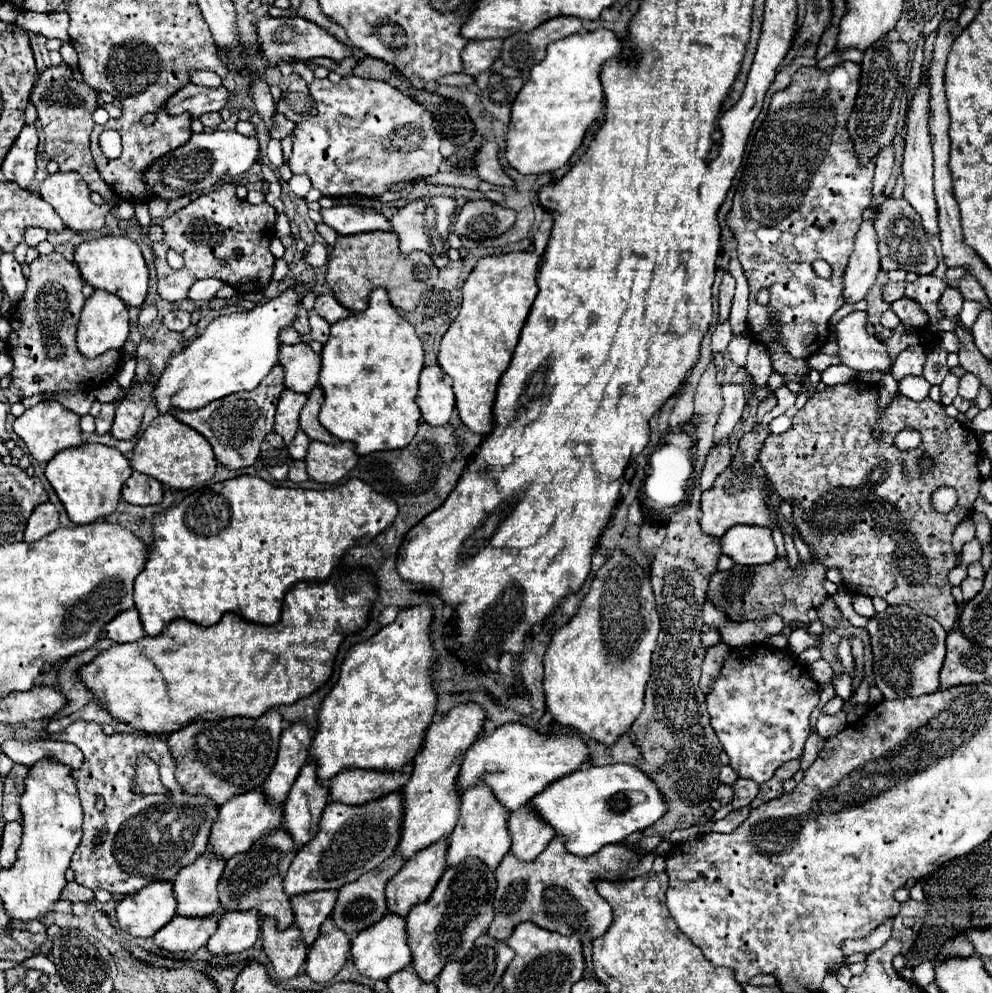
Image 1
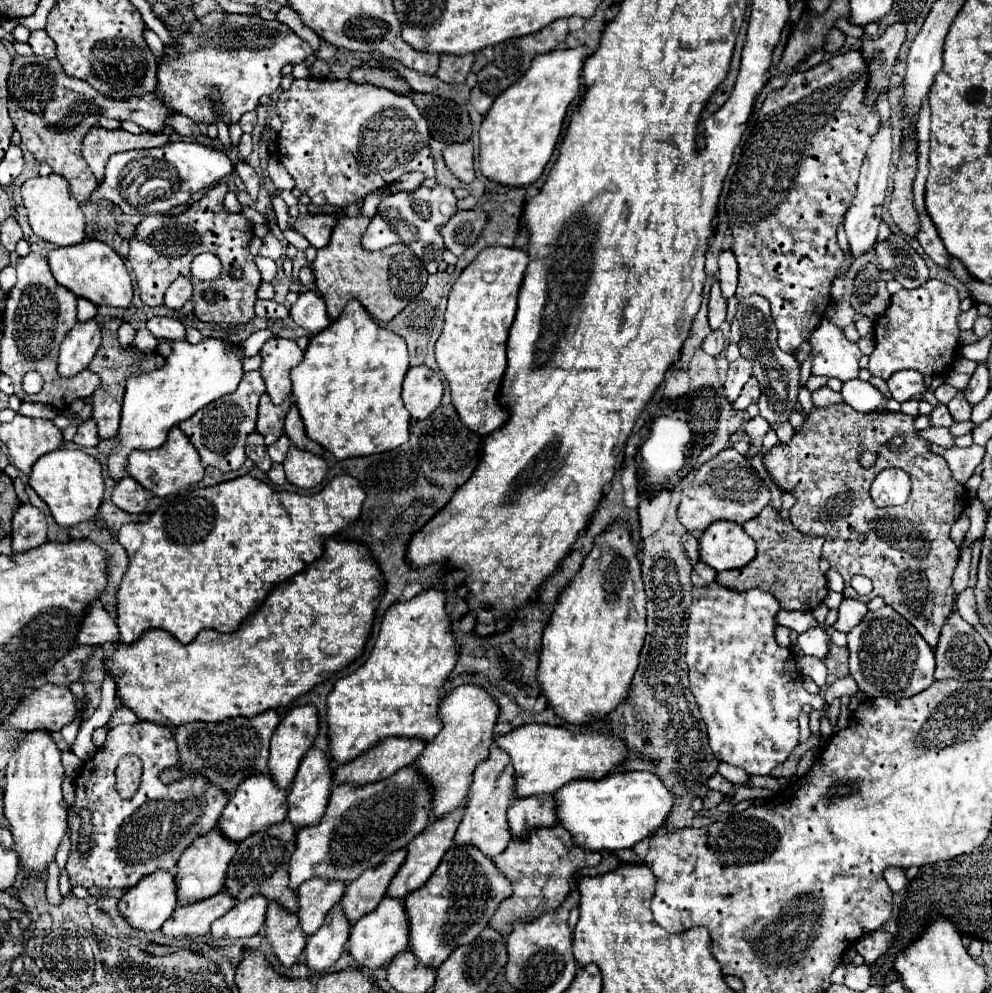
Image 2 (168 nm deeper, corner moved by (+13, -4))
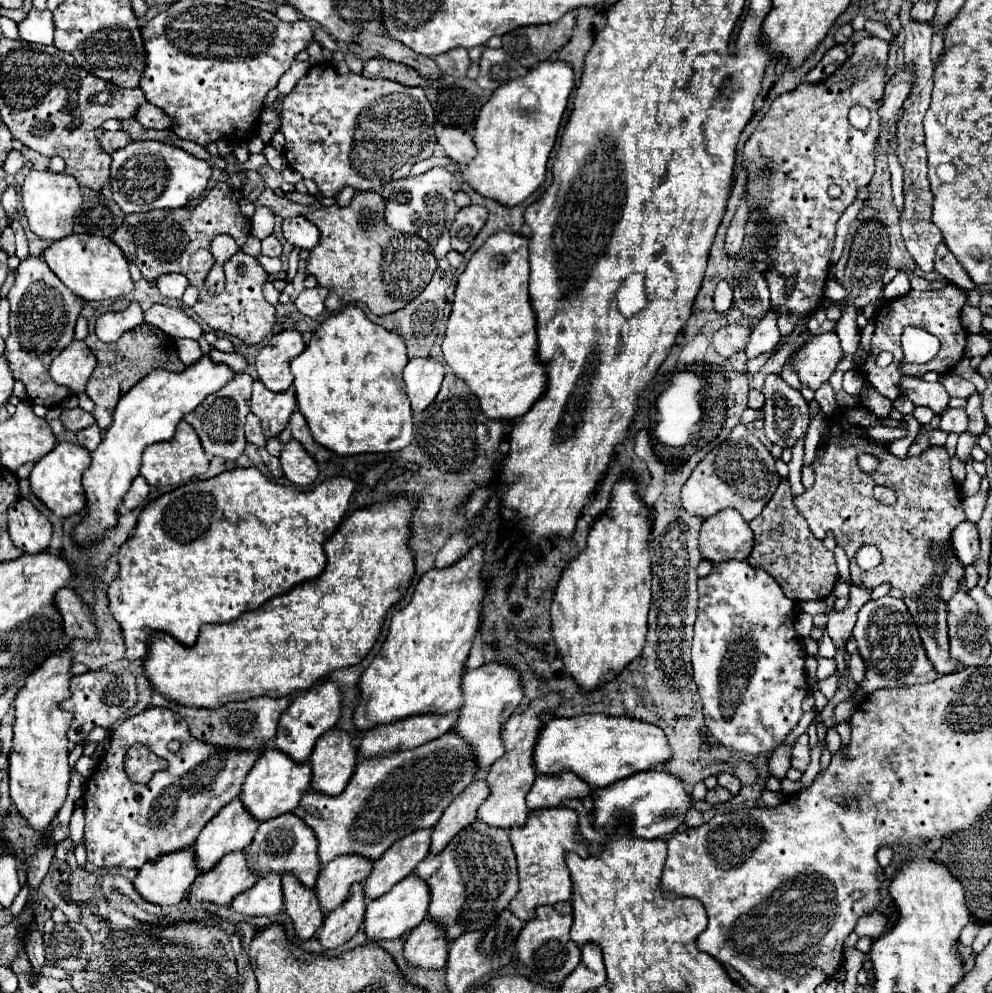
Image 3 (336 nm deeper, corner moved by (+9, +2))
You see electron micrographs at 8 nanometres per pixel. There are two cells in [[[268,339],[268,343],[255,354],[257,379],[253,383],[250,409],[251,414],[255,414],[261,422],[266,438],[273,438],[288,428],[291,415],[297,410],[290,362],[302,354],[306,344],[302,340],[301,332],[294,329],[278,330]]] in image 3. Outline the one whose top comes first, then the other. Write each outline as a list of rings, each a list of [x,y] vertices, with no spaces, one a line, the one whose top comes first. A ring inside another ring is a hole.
[[[283,329],[274,332],[272,337],[268,338],[268,343],[263,346],[260,352],[255,354],[255,370],[257,379],[274,392],[286,392],[293,385],[293,374],[290,369],[290,362],[302,354],[306,348],[302,340],[301,332],[294,329]]]
[[[255,379],[250,409],[261,422],[266,438],[278,436],[288,428],[291,415],[297,410],[295,388],[291,386],[286,392],[274,392]]]

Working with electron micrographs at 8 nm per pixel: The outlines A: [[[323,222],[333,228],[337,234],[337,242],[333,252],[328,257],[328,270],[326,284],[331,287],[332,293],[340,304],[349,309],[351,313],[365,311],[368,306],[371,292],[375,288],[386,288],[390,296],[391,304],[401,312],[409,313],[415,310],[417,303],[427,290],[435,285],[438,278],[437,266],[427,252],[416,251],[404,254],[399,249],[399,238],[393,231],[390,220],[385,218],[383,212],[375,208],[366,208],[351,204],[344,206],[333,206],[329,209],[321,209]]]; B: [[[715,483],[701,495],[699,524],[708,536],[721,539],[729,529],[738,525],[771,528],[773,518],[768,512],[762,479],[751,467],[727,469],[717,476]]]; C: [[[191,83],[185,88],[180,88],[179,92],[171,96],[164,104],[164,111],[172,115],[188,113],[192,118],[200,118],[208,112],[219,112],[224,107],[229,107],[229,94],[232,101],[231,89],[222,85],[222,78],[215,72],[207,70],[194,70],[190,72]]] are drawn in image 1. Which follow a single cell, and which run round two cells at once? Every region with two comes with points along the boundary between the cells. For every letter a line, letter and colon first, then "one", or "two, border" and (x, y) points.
A: two, border (392, 231), (369, 230), (339, 235)
B: one
C: two, border (191, 83), (207, 87), (221, 85)

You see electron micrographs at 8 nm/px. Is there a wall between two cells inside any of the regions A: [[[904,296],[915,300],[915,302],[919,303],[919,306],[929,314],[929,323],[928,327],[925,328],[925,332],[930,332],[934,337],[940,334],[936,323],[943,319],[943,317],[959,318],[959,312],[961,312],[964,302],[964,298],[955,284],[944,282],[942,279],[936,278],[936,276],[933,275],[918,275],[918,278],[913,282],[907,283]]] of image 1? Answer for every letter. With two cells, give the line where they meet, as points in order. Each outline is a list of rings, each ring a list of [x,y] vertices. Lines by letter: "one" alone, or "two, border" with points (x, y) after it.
A: two, border (949, 283), (938, 297), (937, 302), (937, 306), (944, 316)

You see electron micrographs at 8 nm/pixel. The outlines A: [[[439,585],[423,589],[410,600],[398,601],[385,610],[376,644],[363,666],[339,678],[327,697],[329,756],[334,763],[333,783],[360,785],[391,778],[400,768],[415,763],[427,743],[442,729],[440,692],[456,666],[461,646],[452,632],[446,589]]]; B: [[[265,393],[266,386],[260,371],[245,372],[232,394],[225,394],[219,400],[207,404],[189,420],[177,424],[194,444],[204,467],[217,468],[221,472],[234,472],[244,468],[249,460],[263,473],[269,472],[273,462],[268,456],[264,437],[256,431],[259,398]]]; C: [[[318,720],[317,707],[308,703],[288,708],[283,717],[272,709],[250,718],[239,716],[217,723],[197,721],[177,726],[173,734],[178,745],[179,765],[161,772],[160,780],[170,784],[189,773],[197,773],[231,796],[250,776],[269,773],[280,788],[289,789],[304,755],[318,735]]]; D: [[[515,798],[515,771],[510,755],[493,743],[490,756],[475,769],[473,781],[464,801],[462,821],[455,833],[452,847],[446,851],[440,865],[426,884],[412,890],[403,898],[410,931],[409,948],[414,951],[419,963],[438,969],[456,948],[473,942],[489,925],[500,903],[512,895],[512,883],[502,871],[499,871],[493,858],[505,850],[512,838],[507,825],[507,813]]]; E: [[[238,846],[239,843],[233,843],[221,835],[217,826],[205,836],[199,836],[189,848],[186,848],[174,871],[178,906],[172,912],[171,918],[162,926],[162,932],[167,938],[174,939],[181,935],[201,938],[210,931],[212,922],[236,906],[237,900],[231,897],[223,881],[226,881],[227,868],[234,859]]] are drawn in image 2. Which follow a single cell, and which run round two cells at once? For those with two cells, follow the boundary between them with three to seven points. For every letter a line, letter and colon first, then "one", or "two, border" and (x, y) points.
A: two, border (426, 743), (419, 738), (387, 737), (350, 762), (334, 765)
B: two, border (255, 431), (252, 431), (245, 440), (244, 452), (248, 459)
C: two, border (281, 717), (269, 739), (267, 772)
D: two, border (453, 843), (473, 844), (492, 858)
E: two, border (223, 885), (216, 893), (209, 897), (199, 899), (196, 902), (178, 905)

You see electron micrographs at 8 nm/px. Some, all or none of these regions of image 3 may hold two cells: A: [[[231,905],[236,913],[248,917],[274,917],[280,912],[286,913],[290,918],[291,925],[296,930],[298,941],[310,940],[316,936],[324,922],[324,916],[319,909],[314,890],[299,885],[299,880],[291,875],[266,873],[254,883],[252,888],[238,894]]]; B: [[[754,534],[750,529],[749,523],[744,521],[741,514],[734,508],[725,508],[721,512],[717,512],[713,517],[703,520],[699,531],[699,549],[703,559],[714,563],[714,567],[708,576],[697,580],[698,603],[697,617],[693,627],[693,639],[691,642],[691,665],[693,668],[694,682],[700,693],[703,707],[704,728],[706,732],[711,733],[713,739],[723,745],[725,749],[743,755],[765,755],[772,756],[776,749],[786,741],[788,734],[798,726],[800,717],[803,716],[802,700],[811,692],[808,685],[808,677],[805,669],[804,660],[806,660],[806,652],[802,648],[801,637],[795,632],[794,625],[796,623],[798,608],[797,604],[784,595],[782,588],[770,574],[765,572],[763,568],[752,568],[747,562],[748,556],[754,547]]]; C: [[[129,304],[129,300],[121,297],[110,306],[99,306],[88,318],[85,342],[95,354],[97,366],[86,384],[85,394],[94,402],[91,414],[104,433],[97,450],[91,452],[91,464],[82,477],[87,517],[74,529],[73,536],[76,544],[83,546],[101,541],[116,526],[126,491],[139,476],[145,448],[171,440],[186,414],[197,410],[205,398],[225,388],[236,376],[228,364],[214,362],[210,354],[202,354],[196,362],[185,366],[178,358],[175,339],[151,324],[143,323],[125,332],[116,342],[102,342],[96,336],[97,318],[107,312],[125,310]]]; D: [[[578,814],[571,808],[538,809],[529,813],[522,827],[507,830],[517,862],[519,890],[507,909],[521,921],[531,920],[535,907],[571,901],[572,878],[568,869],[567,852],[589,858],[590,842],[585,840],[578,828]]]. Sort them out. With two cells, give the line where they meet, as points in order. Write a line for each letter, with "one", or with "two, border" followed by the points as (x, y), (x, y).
A: two, border (282, 875), (280, 884), (283, 911)
B: two, border (746, 560), (727, 559), (714, 563)
C: two, border (186, 366), (178, 372), (162, 367), (148, 371), (117, 402), (111, 423), (103, 431)
D: one

